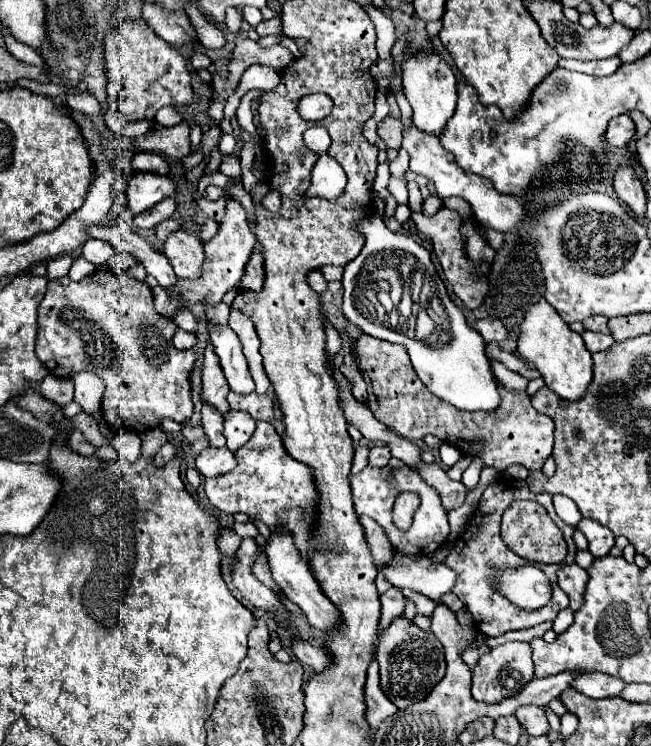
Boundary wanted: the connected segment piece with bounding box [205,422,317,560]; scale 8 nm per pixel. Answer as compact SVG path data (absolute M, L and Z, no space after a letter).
M257 422L257 428L251 436L251 440L241 446L237 452L235 452L235 458L237 458L237 466L223 474L223 476L217 476L217 478L205 478L205 494L209 498L209 502L219 510L219 512L225 512L225 514L235 514L235 512L245 512L247 516L253 516L253 518L259 518L263 520L271 530L285 526L293 538L295 538L295 544L297 548L303 552L303 556L309 560L309 546L311 546L311 526L315 524L315 518L317 518L317 488L315 488L315 480L313 480L313 472L311 468L303 466L301 462L293 460L287 450L283 448L283 442L281 442L281 436L275 432L275 426L271 422Z

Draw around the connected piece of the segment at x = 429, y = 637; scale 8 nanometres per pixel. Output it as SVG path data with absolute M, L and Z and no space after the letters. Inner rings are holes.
M397 616L387 630L381 632L375 660L379 662L381 688L399 710L423 700L445 676L445 654L435 634L431 630L421 630L403 616Z

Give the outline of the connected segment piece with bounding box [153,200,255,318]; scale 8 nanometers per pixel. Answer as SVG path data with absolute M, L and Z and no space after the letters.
M227 200L227 214L217 230L217 234L205 244L205 264L203 264L203 278L201 280L177 280L171 292L163 290L161 286L153 288L153 300L155 300L155 310L163 316L173 318L175 310L179 306L187 308L189 304L195 302L207 302L207 304L217 304L221 302L223 294L235 286L239 286L239 280L243 276L245 264L251 256L251 250L255 246L255 236L251 232L251 224L245 220L245 210L239 202Z

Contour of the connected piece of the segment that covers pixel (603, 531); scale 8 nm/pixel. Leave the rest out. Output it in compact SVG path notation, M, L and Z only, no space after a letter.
M583 518L577 526L585 538L589 540L589 552L595 556L595 558L601 558L605 554L609 554L609 550L615 546L615 536L609 528L603 528L601 524L597 524L595 520L587 520Z

